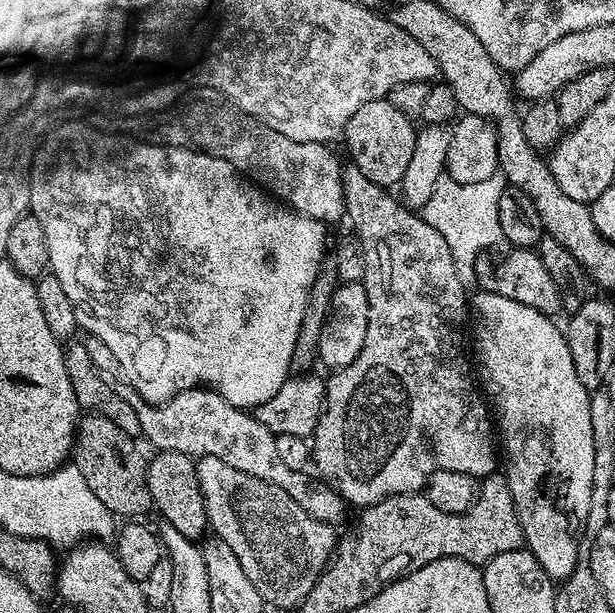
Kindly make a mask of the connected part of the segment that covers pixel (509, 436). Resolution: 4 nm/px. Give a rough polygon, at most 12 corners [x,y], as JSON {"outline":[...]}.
{"outline":[[474,295],[525,546],[576,565],[591,394],[552,315]]}

